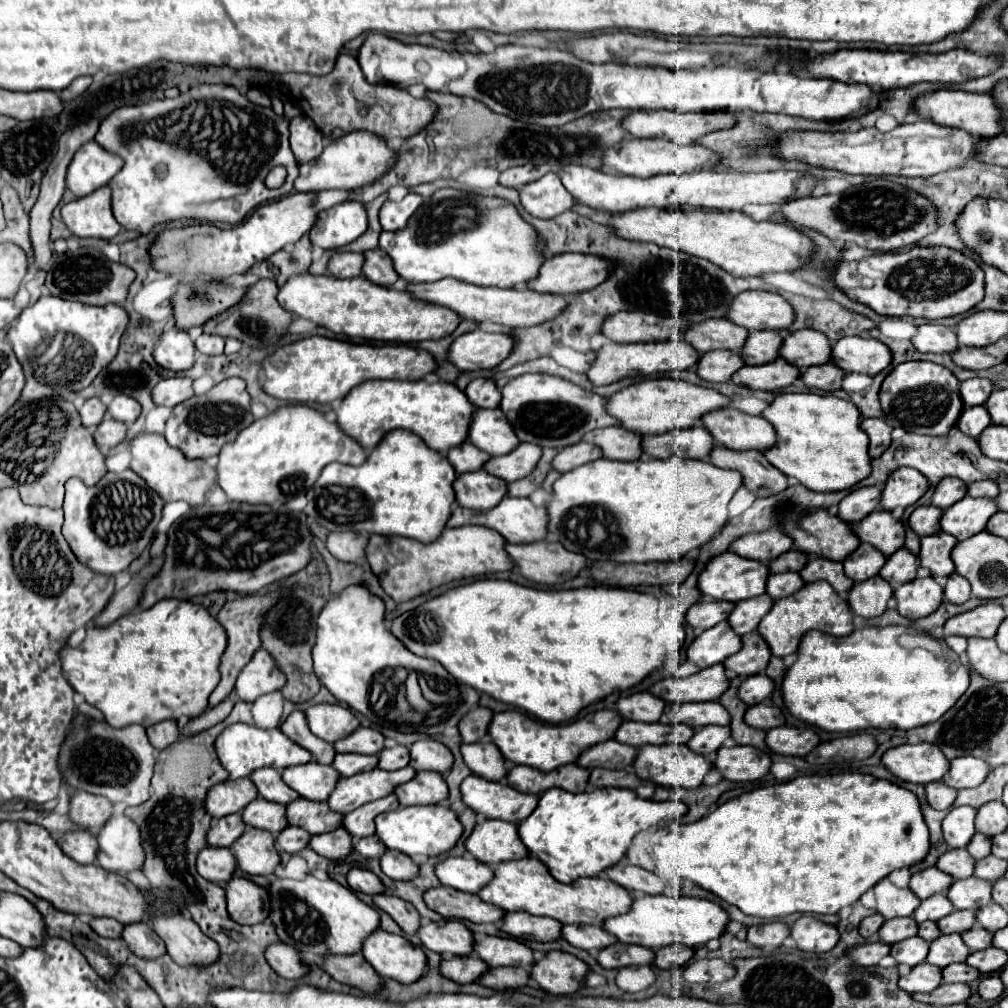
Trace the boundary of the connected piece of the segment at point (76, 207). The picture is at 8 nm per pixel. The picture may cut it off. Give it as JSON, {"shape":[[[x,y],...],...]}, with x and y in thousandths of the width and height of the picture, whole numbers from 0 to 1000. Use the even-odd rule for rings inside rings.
{"shape":[[[106,185],[61,204],[61,216],[78,236],[112,236],[120,228],[110,210],[110,188]]]}

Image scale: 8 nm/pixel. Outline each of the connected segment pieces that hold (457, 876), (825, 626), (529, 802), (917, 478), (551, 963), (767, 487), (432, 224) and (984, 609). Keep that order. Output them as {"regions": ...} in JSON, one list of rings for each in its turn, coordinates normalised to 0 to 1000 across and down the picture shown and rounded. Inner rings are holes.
{"regions":[[[[445,849],[432,859],[432,867],[439,879],[471,887],[487,873],[487,859],[467,849]]],[[[803,577],[795,585],[791,585],[789,589],[769,595],[767,603],[755,613],[751,627],[759,633],[767,651],[779,653],[779,651],[791,647],[791,639],[793,639],[795,631],[803,625],[814,625],[814,627],[820,627],[826,631],[844,629],[846,627],[844,613],[846,613],[846,607],[842,603],[842,599],[838,595],[834,595],[832,589],[828,589],[822,579]]],[[[471,768],[457,776],[457,792],[469,806],[509,817],[521,813],[535,794],[531,788],[519,788],[499,776],[487,776]]],[[[890,464],[878,478],[872,504],[886,506],[890,502],[900,504],[908,500],[918,488],[922,480],[920,474],[914,468],[908,468],[906,464]]],[[[557,942],[541,944],[541,948],[527,958],[527,970],[545,986],[568,986],[582,964],[584,958],[578,952]]],[[[709,440],[703,450],[703,458],[713,464],[731,466],[737,470],[737,480],[751,492],[767,492],[777,488],[781,480],[781,472],[767,464],[765,460],[755,460],[751,456],[751,446],[725,446]]],[[[441,187],[432,190],[424,200],[418,202],[416,210],[408,214],[406,222],[394,230],[378,230],[376,246],[382,248],[392,264],[392,270],[408,280],[432,280],[436,276],[451,276],[457,280],[467,280],[473,284],[501,284],[517,286],[521,278],[531,274],[537,258],[537,242],[531,228],[513,214],[511,204],[497,196],[481,196],[465,192],[461,188]]],[[[979,597],[973,599],[961,607],[949,609],[945,613],[941,613],[936,621],[938,631],[969,631],[969,633],[985,633],[991,617],[997,613],[997,605],[991,599]]]]}

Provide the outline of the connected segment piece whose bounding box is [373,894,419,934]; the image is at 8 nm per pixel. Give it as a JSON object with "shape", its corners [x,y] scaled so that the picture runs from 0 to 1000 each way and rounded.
{"shape":[[[372,887],[370,895],[374,901],[384,905],[402,927],[412,927],[416,921],[416,905],[404,897],[402,893],[396,893],[386,887]]]}

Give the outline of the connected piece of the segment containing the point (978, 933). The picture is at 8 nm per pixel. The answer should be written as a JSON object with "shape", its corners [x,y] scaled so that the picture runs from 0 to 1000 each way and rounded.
{"shape":[[[965,917],[965,921],[961,921],[959,925],[953,925],[953,931],[961,938],[961,942],[975,942],[983,938],[983,929],[985,927],[971,917]]]}

